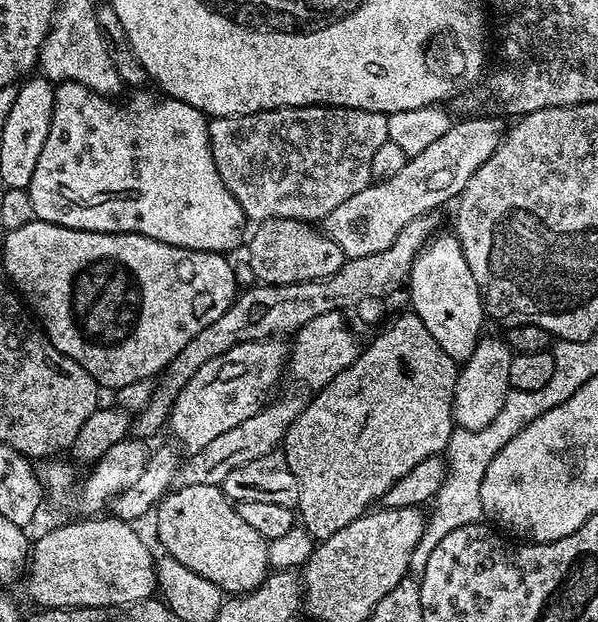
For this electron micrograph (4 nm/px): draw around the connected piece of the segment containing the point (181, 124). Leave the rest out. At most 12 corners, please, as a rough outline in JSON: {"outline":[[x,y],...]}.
{"outline":[[55,85],[35,219],[231,252],[207,115]]}

